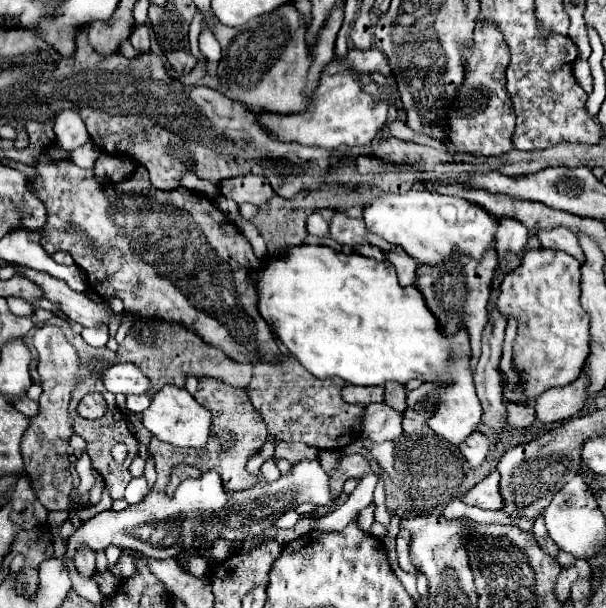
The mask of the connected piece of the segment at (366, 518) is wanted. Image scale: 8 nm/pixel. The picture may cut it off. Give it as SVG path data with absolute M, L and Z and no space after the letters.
M371 502L369 506L365 506L365 510L361 510L361 512L359 512L359 516L357 516L357 524L359 524L359 528L361 528L361 530L369 532L369 528L371 528L371 524L373 524L375 508L377 508L377 506Z

